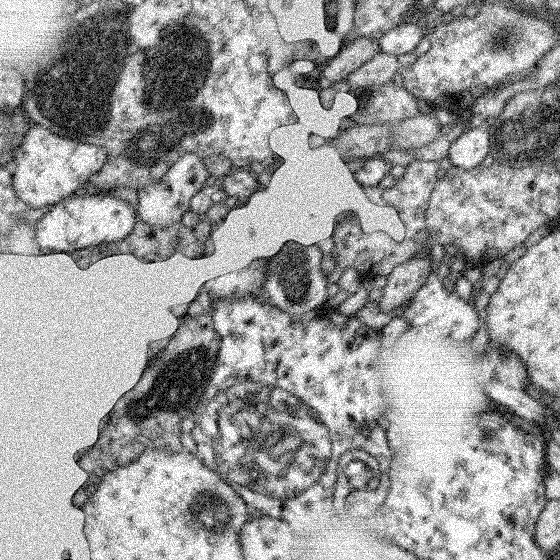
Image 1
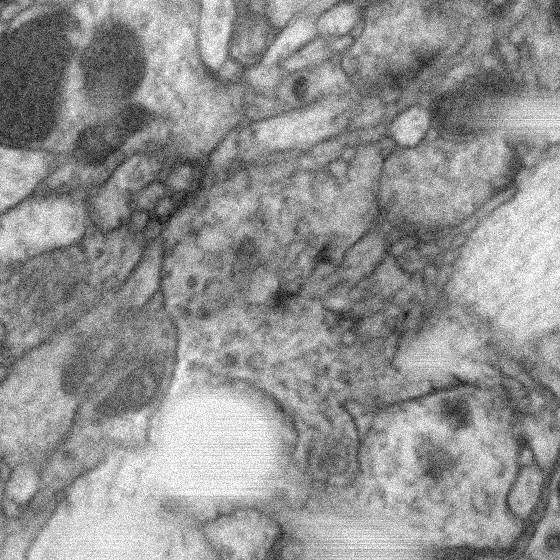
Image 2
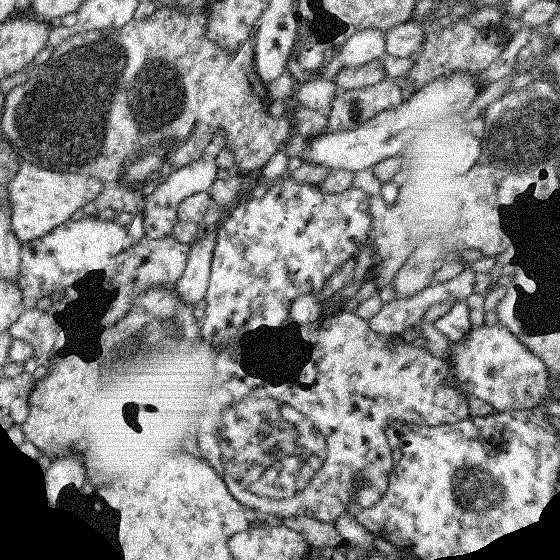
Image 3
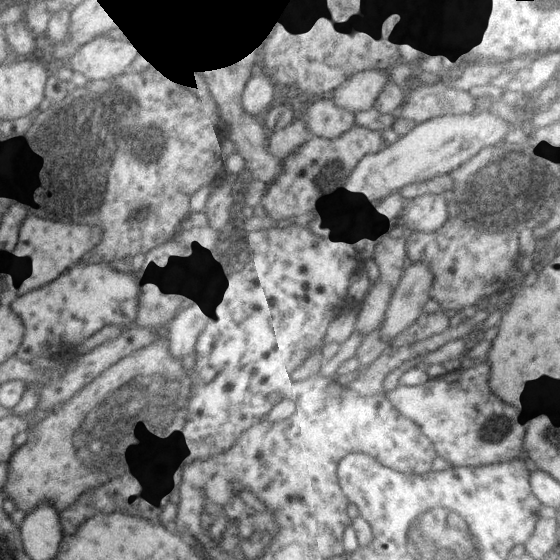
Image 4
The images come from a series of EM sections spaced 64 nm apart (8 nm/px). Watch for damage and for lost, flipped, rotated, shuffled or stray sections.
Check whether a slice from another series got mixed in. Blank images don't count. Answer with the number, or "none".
none

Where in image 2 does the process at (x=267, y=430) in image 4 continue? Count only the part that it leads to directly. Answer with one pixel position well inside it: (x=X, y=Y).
(x=254, y=385)

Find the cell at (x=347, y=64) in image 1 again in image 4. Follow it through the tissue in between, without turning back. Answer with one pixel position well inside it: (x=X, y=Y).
(x=360, y=93)

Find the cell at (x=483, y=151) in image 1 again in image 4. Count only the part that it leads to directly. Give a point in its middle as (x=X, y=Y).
(x=428, y=214)

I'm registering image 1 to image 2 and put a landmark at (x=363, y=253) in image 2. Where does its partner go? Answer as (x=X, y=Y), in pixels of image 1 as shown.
(x=410, y=273)

